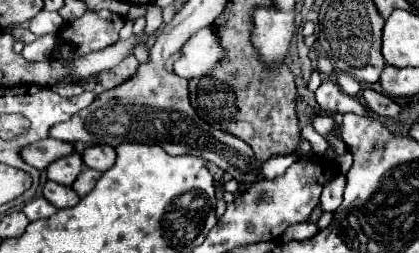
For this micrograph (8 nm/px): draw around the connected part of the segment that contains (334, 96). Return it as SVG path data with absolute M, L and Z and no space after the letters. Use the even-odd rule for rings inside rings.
M325 77L323 83L319 85L319 89L315 91L315 99L317 99L321 109L327 109L331 113L353 111L353 113L359 113L359 115L367 115L365 107L357 99L343 93L343 89L335 81L331 81L329 77Z

